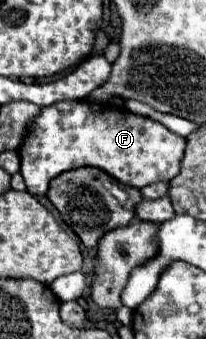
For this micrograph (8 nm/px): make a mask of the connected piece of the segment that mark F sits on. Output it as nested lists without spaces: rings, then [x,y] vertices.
[[[85,98],[85,100],[63,100],[41,108],[41,112],[33,118],[33,122],[29,122],[25,140],[21,142],[19,148],[19,156],[21,156],[21,174],[27,184],[27,190],[33,196],[43,196],[55,176],[81,166],[95,166],[113,176],[115,180],[133,188],[143,188],[153,182],[169,182],[179,174],[183,150],[185,150],[185,138],[167,130],[163,124],[149,120],[145,116],[137,116],[123,106],[115,108],[109,102],[99,104]]]

